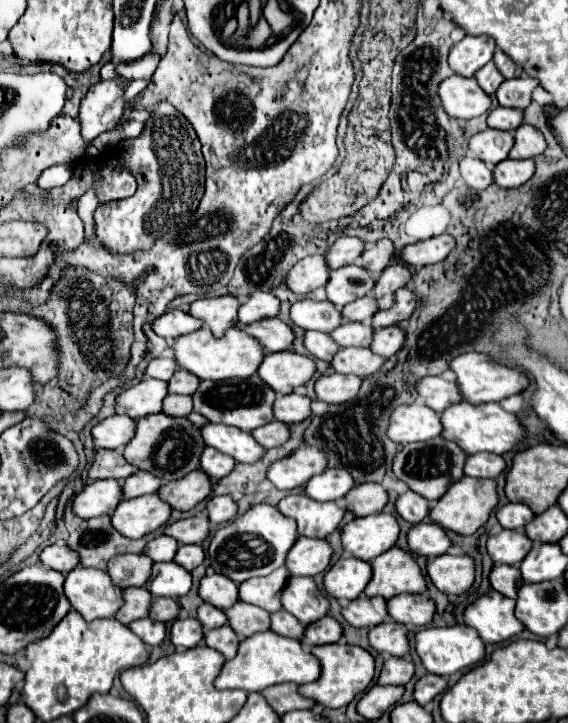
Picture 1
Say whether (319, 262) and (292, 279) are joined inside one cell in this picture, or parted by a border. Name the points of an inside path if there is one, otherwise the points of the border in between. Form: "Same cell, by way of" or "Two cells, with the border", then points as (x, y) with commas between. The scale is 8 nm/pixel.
Same cell, by way of (309, 278)

